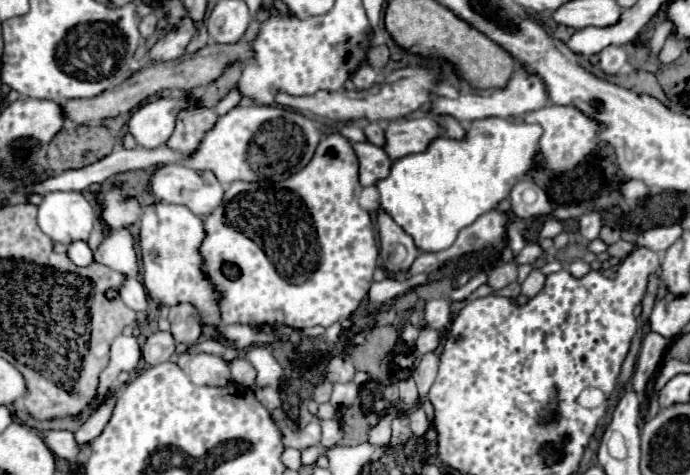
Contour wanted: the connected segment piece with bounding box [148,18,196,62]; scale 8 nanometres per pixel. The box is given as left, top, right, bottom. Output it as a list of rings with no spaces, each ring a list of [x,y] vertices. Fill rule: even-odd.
[[[184,18],[178,32],[168,32],[162,40],[154,44],[154,48],[148,52],[148,62],[166,62],[176,60],[184,54],[186,44],[194,38],[196,28],[192,26],[190,18]]]

